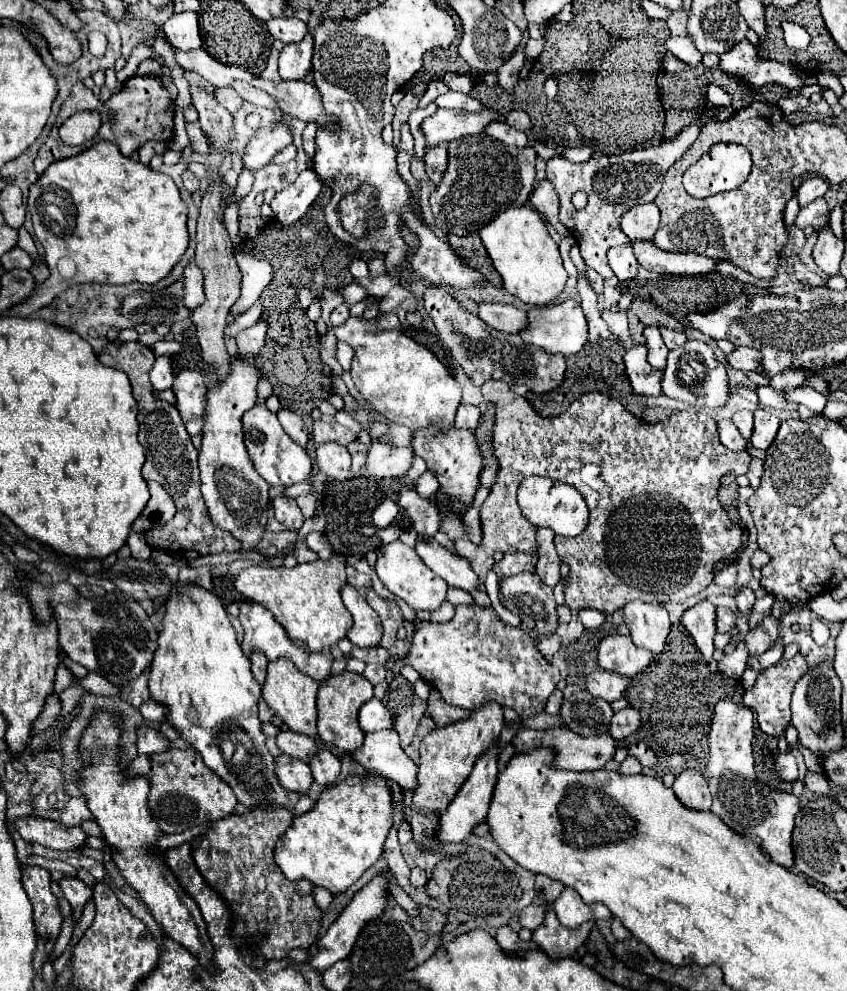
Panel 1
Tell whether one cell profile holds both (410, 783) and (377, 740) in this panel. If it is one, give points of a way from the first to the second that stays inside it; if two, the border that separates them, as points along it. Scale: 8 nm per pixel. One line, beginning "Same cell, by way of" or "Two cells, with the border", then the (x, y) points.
Same cell, by way of (386, 765)

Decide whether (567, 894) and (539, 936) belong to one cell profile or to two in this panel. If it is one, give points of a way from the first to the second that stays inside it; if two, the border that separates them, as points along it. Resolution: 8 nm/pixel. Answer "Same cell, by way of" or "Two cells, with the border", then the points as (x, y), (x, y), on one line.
Two cells, with the border (552, 907), (558, 921), (564, 927), (568, 927), (568, 929), (577, 929), (582, 923), (595, 920)

